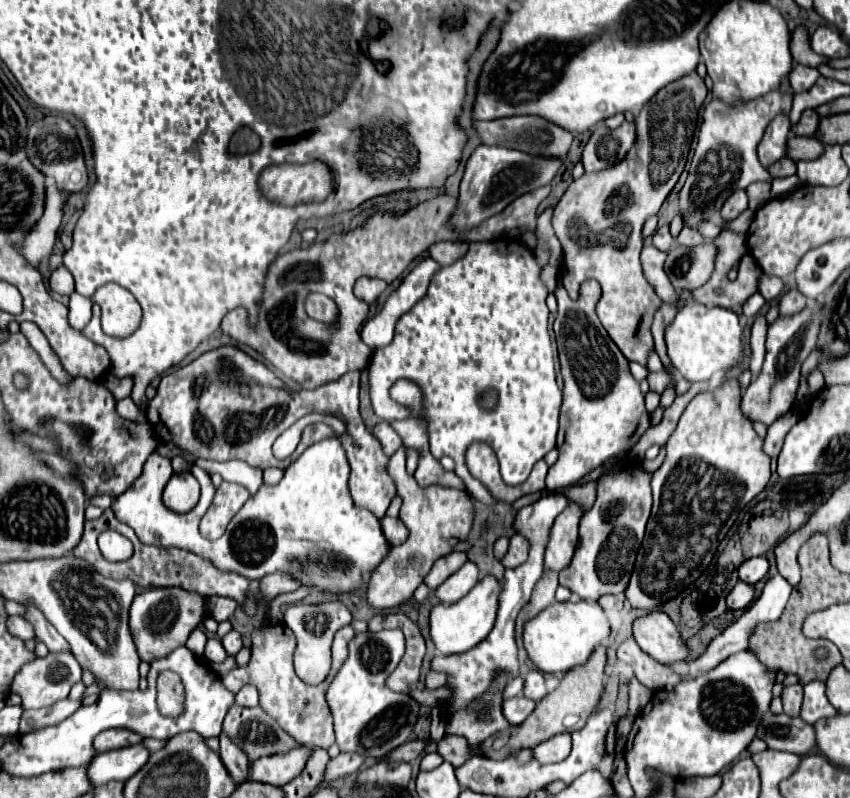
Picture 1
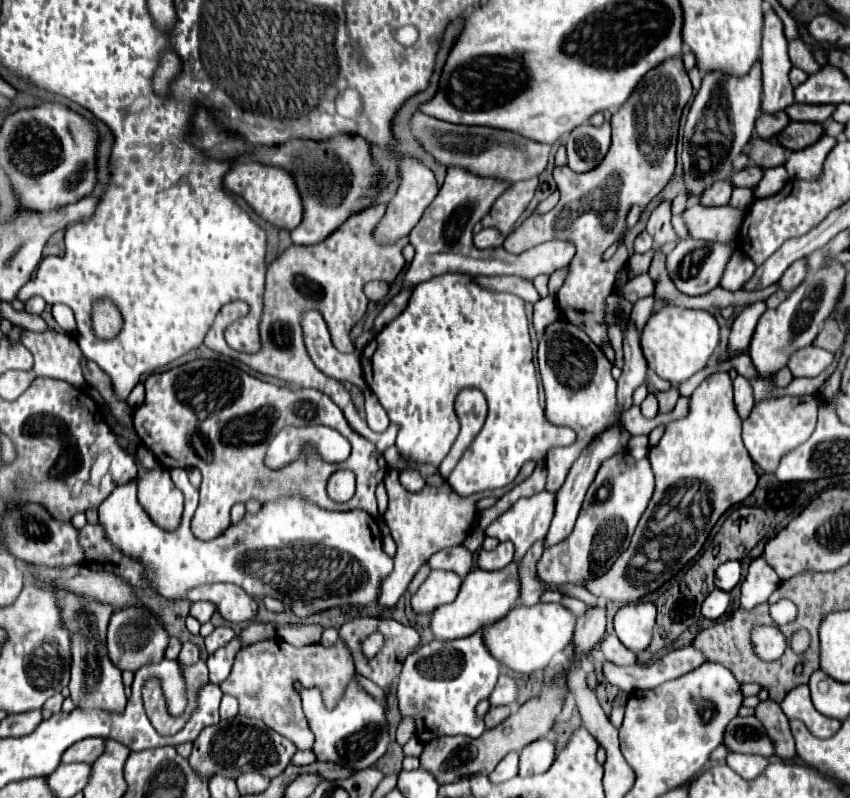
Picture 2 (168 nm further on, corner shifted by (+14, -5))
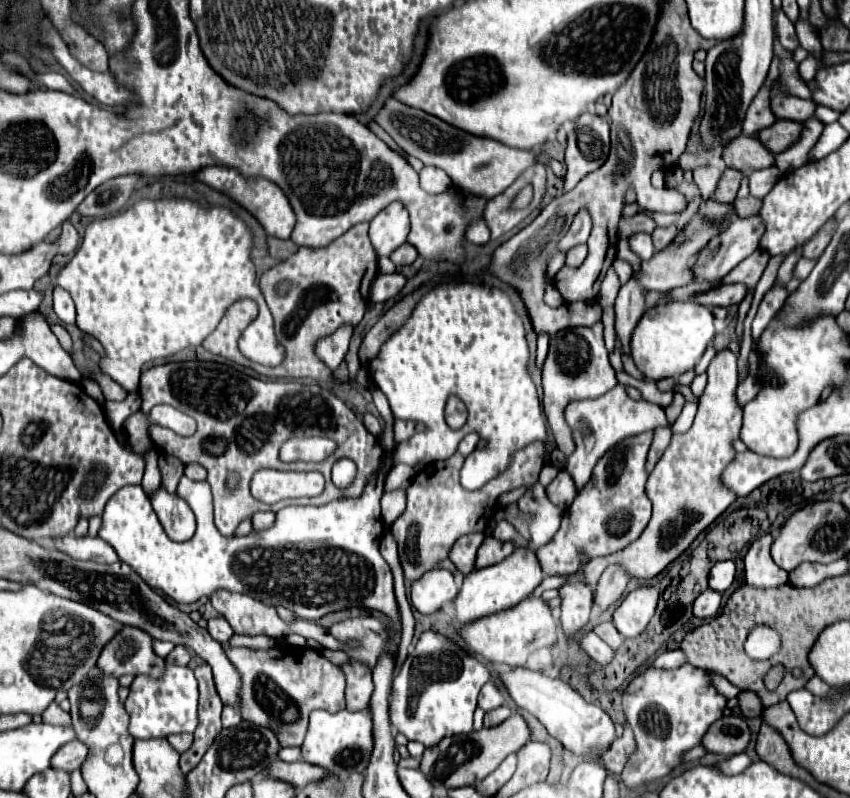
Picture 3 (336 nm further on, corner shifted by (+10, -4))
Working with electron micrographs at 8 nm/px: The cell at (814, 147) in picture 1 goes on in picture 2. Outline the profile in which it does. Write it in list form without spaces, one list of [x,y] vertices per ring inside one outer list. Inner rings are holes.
[[[752,139],[752,151],[750,151],[750,159],[752,163],[756,163],[762,169],[770,169],[770,167],[778,167],[784,165],[788,157],[788,151],[778,143],[778,141],[768,141],[768,139]]]

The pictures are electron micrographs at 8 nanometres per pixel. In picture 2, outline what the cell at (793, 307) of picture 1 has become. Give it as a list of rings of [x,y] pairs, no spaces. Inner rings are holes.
[[[798,259],[798,261],[794,261],[788,269],[786,269],[786,273],[782,275],[782,279],[778,281],[778,285],[780,285],[780,291],[786,291],[786,293],[792,293],[800,283],[802,283],[802,279],[804,279],[804,275],[806,275],[806,261],[804,259]]]

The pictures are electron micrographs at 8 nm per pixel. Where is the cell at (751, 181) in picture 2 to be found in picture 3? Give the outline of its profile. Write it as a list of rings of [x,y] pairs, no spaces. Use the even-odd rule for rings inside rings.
[[[732,168],[724,170],[722,178],[718,182],[718,190],[714,192],[714,200],[732,204],[736,198],[736,192],[740,188],[740,180],[742,180],[742,174],[738,170],[732,170]]]

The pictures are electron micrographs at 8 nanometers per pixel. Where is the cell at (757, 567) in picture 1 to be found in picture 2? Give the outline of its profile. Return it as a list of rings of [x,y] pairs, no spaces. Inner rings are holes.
[[[728,561],[728,563],[722,563],[716,571],[716,587],[722,589],[722,591],[732,591],[738,581],[742,577],[742,565],[740,561]]]

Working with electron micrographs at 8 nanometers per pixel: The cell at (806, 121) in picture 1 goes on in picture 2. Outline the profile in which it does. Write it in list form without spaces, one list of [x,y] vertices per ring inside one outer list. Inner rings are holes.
[[[784,111],[774,115],[774,117],[760,115],[758,121],[756,121],[756,133],[762,139],[772,139],[772,137],[776,137],[786,127],[786,123],[790,123],[790,117]]]

